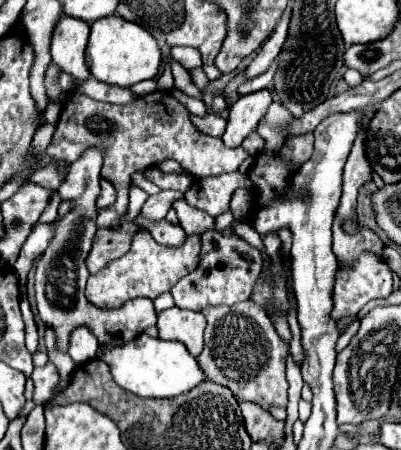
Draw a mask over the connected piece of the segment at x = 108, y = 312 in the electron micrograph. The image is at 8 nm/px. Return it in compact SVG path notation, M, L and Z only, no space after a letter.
M89 148L77 162L71 164L71 172L67 176L67 180L61 184L61 188L57 190L61 196L61 202L71 202L71 210L63 216L57 218L53 222L53 238L49 248L35 260L35 300L37 300L37 310L41 320L51 326L57 334L57 346L61 350L67 350L69 344L69 332L79 326L79 324L87 324L91 328L91 332L97 336L99 344L123 344L125 340L131 340L133 336L143 334L143 330L147 326L153 326L157 316L155 316L155 308L151 300L145 298L137 298L137 300L127 300L121 308L97 308L95 304L89 304L87 296L85 296L85 282L89 278L89 270L87 270L87 252L93 244L93 236L97 232L97 196L99 196L99 180L101 180L101 152L97 148Z

